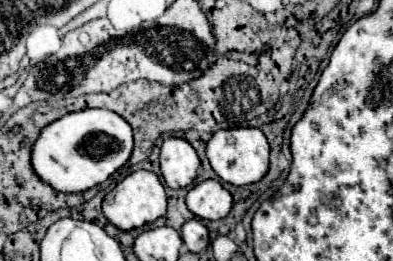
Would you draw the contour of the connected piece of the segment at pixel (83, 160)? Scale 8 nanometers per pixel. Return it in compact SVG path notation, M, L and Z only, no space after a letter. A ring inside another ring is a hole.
M100 108L70 112L40 130L30 152L32 170L58 192L84 192L124 166L132 154L132 144L132 128L116 112Z

